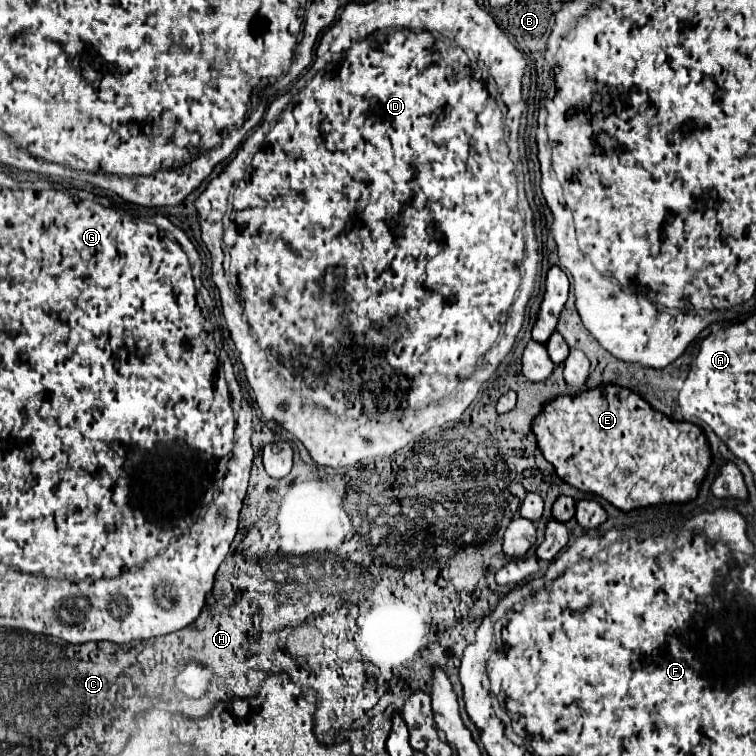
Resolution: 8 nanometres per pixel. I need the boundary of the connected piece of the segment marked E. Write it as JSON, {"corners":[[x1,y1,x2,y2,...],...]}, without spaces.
{"corners":[[622,386,586,388,582,394,546,402,546,406,542,406,542,414,538,414,532,422,532,432,540,452,564,482,582,492,602,496,620,510,634,510,664,502,688,502,696,498,698,486,710,466,710,448,700,426,670,420,642,400,640,394]]}

